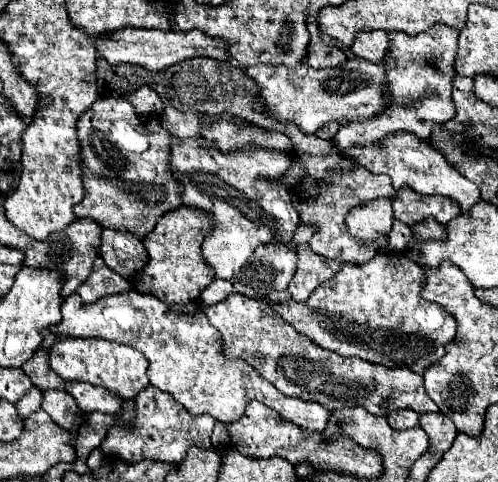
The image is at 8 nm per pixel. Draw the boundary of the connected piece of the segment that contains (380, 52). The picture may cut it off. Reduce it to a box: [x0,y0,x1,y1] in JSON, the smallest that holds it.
[352,30,390,62]

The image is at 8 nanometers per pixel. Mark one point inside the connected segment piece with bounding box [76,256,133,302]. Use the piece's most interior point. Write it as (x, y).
(102, 281)

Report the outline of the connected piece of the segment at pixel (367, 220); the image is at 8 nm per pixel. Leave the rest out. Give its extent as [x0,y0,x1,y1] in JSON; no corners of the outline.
[346,198,392,242]

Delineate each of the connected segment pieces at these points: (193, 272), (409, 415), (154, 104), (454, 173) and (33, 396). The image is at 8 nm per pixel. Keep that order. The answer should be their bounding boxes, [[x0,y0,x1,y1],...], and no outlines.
[[134,206,214,304],[388,410,420,430],[128,88,165,116],[346,134,480,214],[16,388,42,418]]

